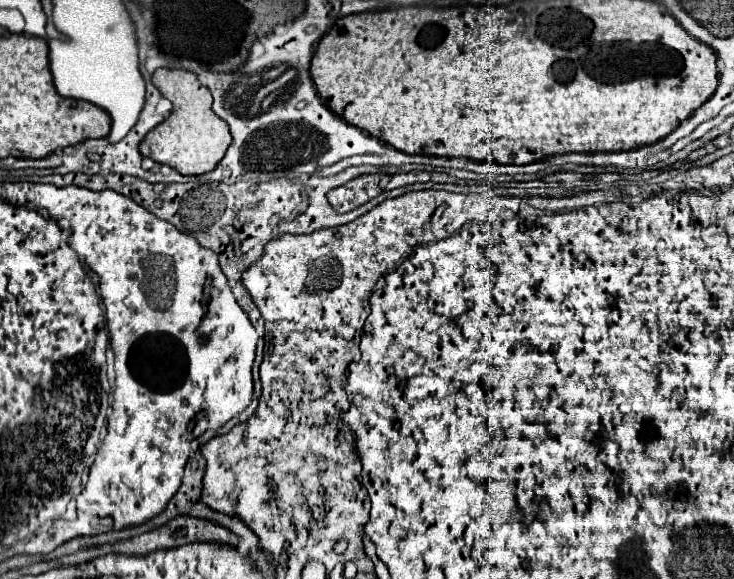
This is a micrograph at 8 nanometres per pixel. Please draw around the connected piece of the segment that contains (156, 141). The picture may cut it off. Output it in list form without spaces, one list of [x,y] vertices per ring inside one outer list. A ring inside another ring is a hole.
[[[159,68],[153,72],[153,84],[157,90],[171,100],[173,110],[159,126],[155,126],[139,144],[141,156],[147,156],[159,164],[175,168],[179,174],[205,174],[211,172],[225,148],[229,148],[229,126],[211,110],[211,92],[197,80],[193,72]]]

